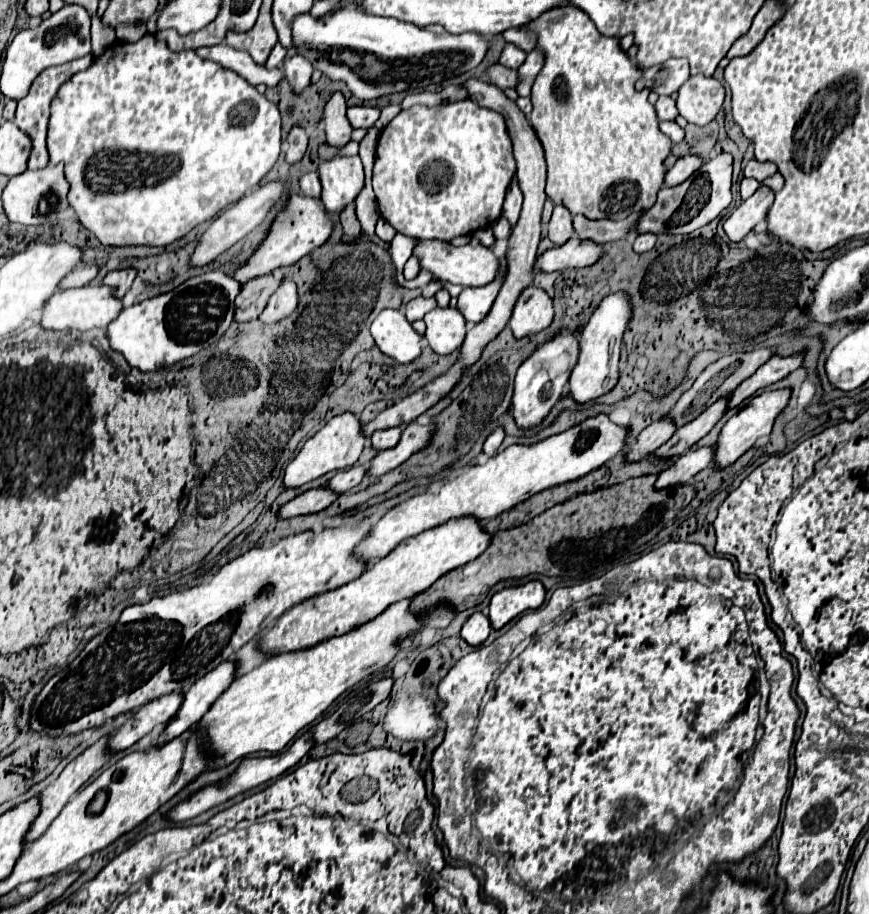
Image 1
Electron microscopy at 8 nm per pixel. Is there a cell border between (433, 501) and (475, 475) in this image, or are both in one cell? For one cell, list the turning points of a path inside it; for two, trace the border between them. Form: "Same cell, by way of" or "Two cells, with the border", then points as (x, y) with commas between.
Same cell, by way of (455, 493)

